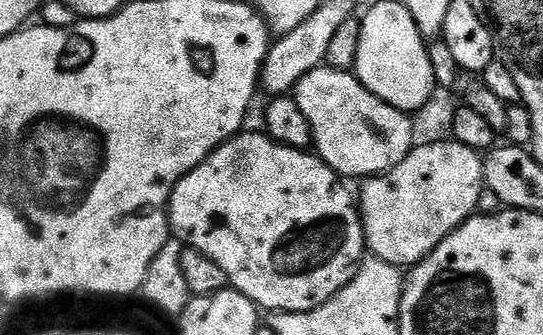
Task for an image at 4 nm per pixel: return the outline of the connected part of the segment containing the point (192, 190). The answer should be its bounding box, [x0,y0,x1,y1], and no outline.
[168,132,366,313]

